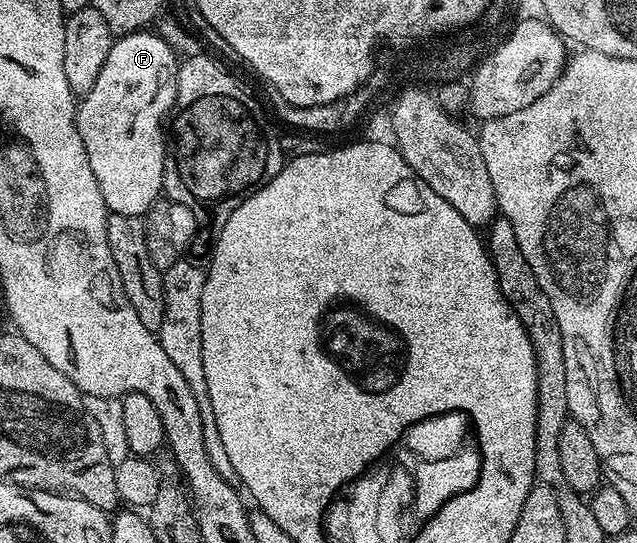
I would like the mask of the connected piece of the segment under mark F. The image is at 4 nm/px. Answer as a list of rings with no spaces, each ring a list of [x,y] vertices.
[[[140,31],[138,33],[125,33],[116,36],[111,42],[109,59],[105,59],[105,67],[101,67],[101,75],[97,75],[97,83],[78,102],[75,110],[75,122],[77,131],[81,135],[81,143],[85,143],[85,155],[89,155],[89,168],[93,170],[93,176],[97,178],[97,187],[101,187],[101,199],[105,199],[108,213],[117,215],[133,215],[134,217],[143,217],[147,208],[157,200],[160,200],[163,193],[163,168],[167,158],[168,146],[165,144],[165,122],[169,114],[175,108],[175,96],[177,95],[177,83],[179,82],[179,66],[181,64],[176,50],[172,49],[165,39],[160,37],[155,31]]]

